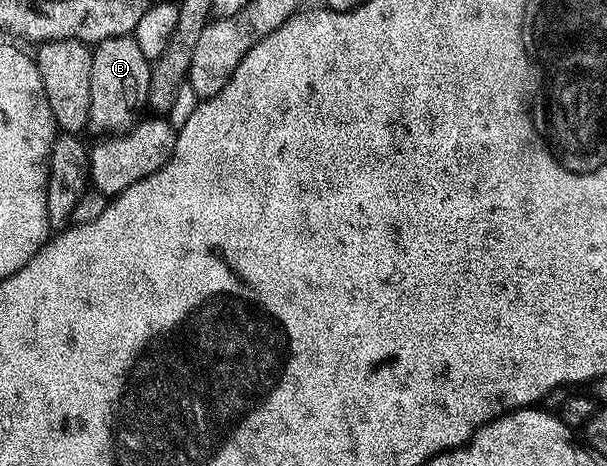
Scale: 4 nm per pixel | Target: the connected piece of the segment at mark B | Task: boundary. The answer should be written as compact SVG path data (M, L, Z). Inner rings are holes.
M132 36L125 38L109 38L103 42L97 43L92 50L92 104L90 105L90 124L88 127L89 133L98 135L94 136L117 136L131 130L133 126L137 126L140 119L143 117L142 110L147 109L146 101L148 100L148 84L150 83L150 67L151 59L144 56L144 52L140 52L140 44L136 44L136 40Z

